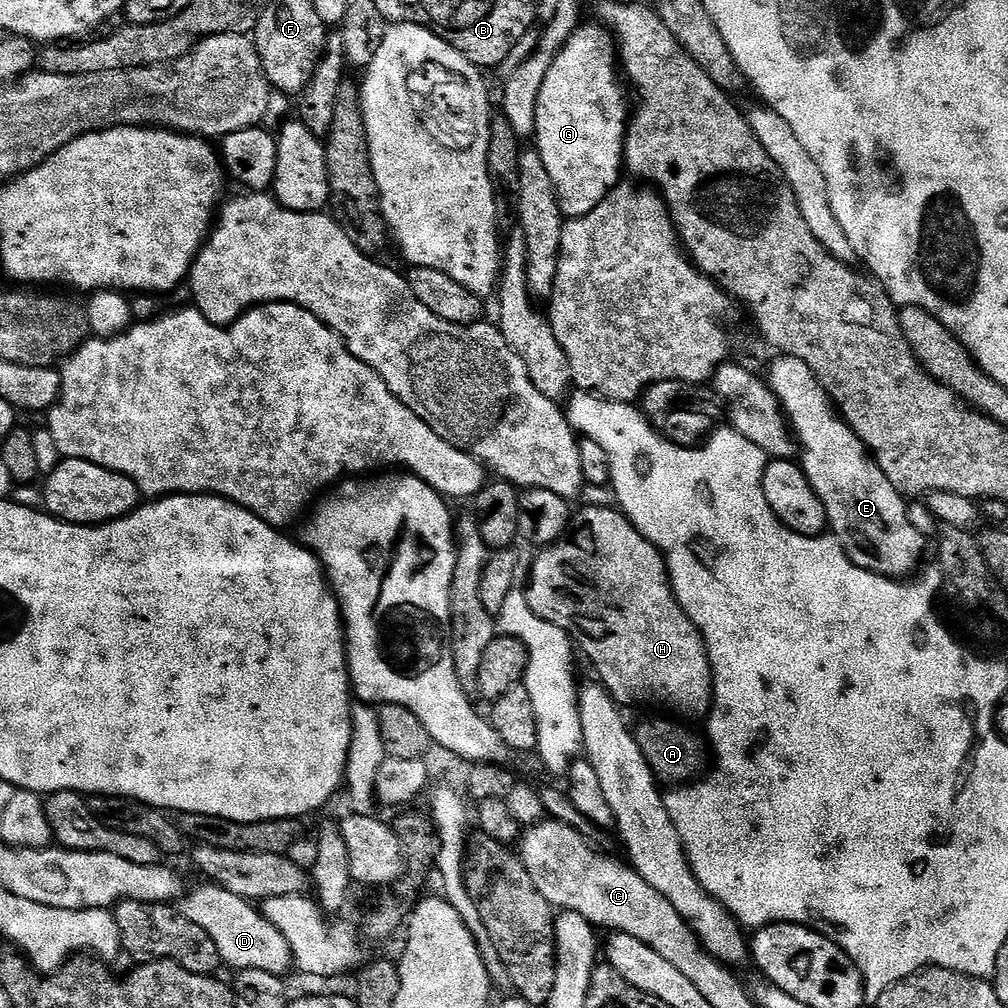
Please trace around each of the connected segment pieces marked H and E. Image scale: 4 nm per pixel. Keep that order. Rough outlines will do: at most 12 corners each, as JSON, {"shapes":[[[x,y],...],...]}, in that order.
{"shapes":[[[612,508],[532,564],[530,610],[617,705],[712,711],[664,555]],[[802,358],[766,383],[831,535],[911,577],[926,538]]]}

